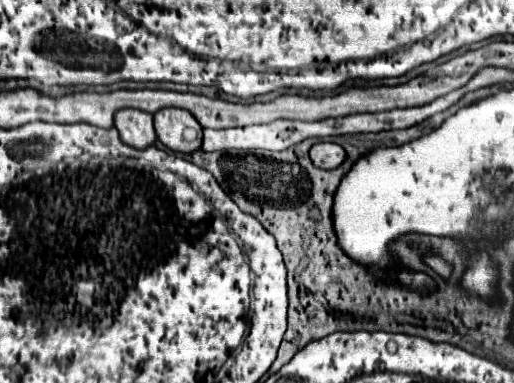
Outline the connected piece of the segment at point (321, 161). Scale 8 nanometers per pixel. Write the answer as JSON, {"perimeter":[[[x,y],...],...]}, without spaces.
{"perimeter":[[[318,142],[310,148],[310,160],[318,168],[330,170],[330,168],[342,164],[344,158],[346,158],[344,150],[338,144],[332,144],[332,142]]]}

